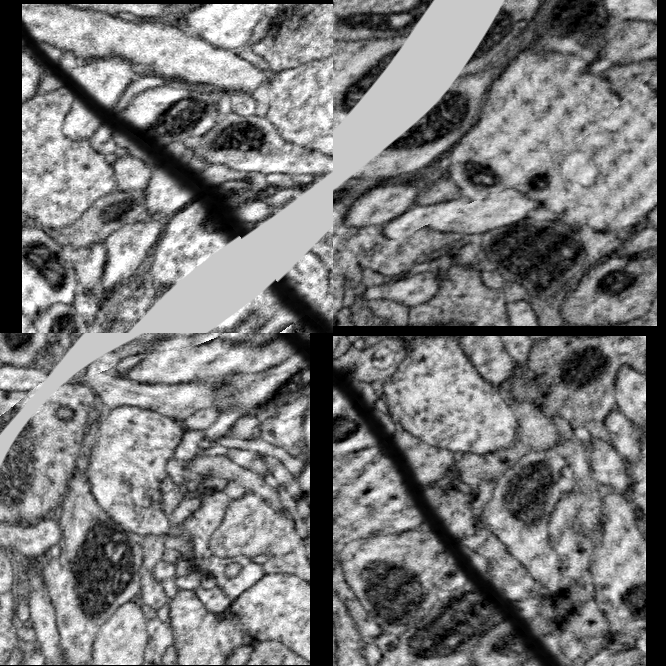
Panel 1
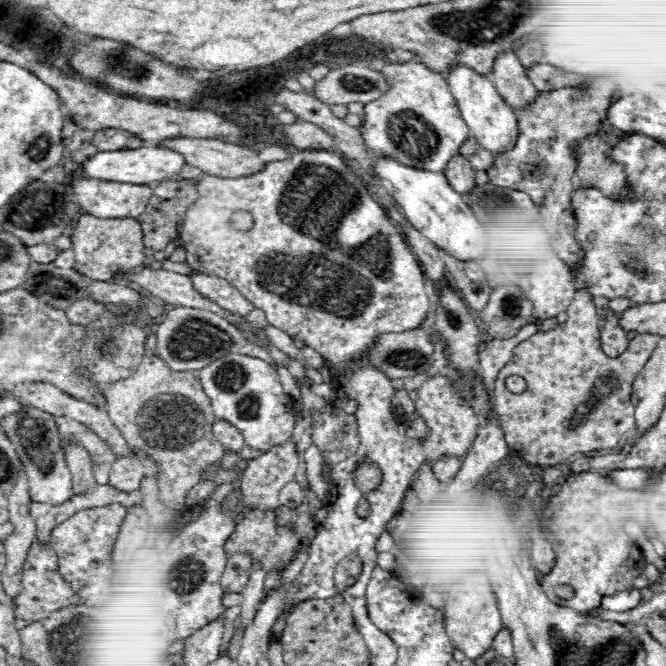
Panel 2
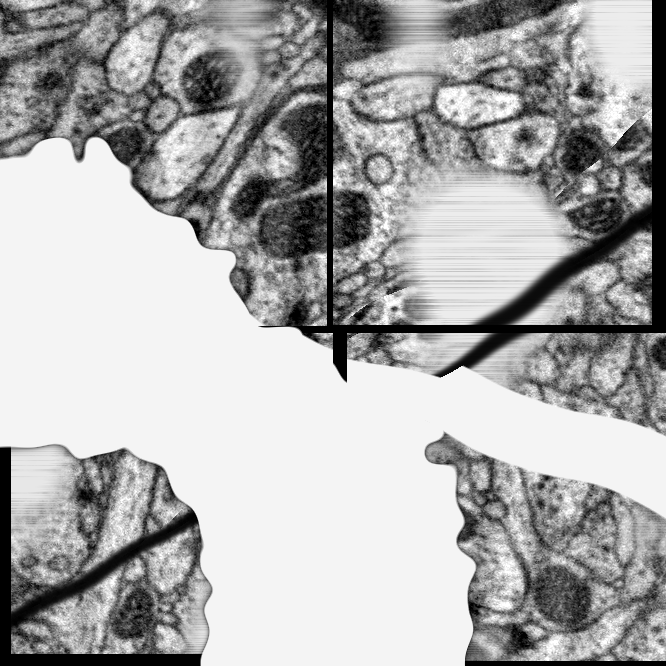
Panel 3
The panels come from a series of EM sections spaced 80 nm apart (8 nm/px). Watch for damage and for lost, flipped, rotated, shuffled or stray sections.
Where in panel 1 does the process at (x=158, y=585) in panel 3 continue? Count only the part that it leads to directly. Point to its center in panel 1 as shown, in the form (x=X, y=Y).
(x=121, y=647)

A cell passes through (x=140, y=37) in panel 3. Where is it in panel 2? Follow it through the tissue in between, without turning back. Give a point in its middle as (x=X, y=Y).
(x=493, y=123)

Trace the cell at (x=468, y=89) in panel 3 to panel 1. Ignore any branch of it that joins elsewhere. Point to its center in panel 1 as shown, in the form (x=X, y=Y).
(x=479, y=209)

